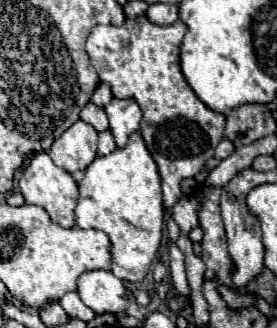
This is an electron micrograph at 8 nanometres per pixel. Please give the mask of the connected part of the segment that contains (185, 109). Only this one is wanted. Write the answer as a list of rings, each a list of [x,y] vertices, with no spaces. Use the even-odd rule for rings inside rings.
[[[137,17],[119,27],[97,25],[87,39],[87,55],[101,83],[111,87],[115,99],[135,99],[143,111],[143,141],[159,167],[167,209],[181,197],[181,179],[197,175],[205,161],[213,157],[225,129],[225,117],[207,109],[181,73],[179,45],[185,31],[187,27],[181,21],[159,27]]]

